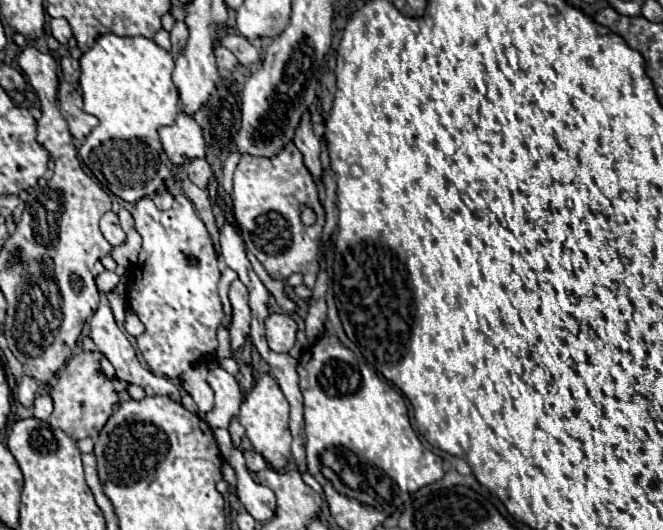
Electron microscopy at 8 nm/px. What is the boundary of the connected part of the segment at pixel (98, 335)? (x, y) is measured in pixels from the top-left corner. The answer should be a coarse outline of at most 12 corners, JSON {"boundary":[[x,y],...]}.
{"boundary":[[106,293],[90,321],[90,337],[114,365],[116,377],[142,385],[146,396],[179,390],[140,365],[116,325]]}

